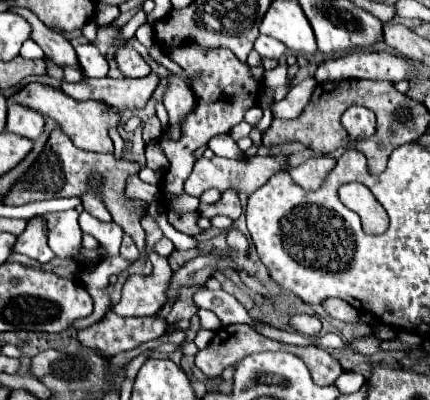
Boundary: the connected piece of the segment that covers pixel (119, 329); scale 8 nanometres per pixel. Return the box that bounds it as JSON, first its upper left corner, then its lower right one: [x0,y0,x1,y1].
[79,311,167,357]

